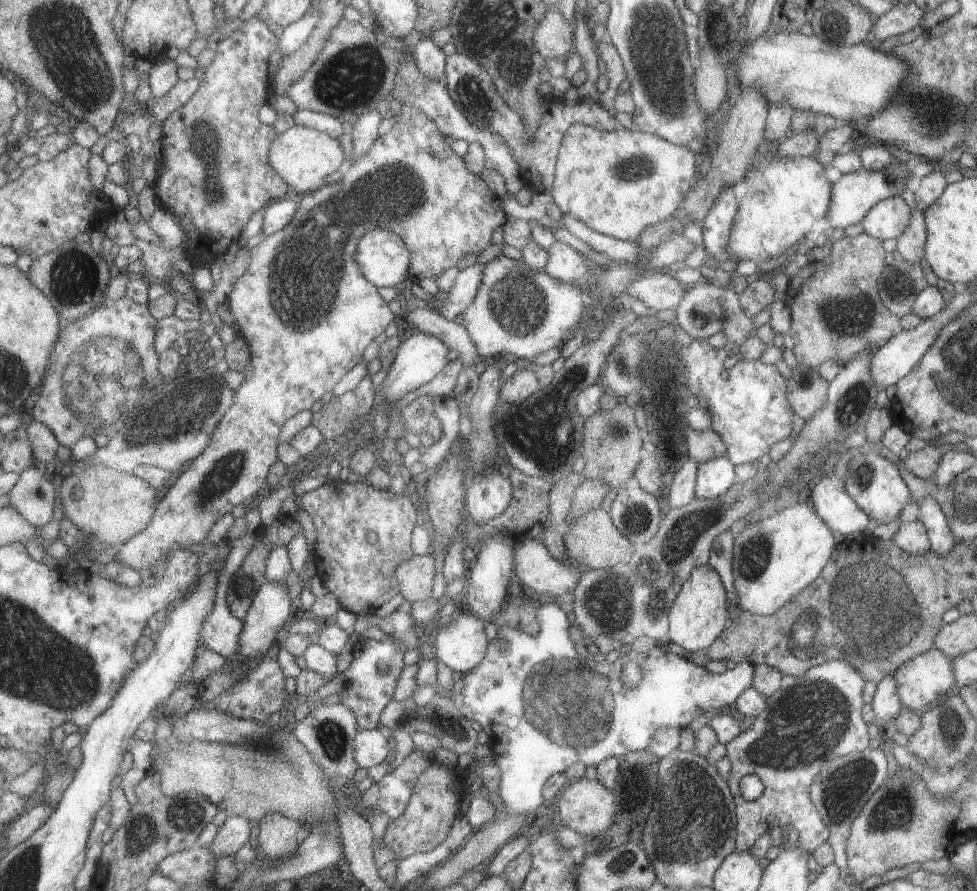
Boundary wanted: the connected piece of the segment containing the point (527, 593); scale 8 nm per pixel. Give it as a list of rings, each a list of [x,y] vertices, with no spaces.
[[[513,580],[509,590],[507,590],[507,596],[505,596],[501,610],[491,620],[485,620],[485,622],[495,624],[497,628],[515,626],[521,632],[537,638],[541,634],[541,624],[535,618],[537,610],[541,608],[539,598],[541,596],[535,590]]]

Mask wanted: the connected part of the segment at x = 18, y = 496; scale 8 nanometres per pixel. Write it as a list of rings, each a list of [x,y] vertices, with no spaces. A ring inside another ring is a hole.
[[[29,468],[21,474],[21,480],[7,494],[9,508],[17,512],[25,522],[41,528],[53,522],[53,510],[57,504],[59,482],[41,474],[37,468]]]

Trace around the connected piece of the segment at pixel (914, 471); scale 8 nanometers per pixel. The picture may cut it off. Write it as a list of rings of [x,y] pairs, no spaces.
[[[929,442],[923,450],[905,454],[903,464],[911,476],[915,476],[919,480],[931,480],[935,476],[935,470],[939,468],[943,452],[945,452],[943,446]]]

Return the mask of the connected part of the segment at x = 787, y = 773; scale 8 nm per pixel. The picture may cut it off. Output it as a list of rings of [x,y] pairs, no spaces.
[[[823,662],[799,678],[783,676],[777,692],[767,698],[767,708],[747,730],[725,744],[725,758],[731,764],[727,782],[731,782],[735,798],[741,798],[739,782],[743,776],[753,774],[763,784],[759,798],[751,802],[739,800],[739,806],[735,806],[735,818],[739,818],[739,852],[749,852],[751,846],[773,828],[799,832],[799,842],[803,846],[807,844],[809,854],[813,854],[817,846],[827,844],[827,826],[811,830],[815,828],[817,812],[809,800],[809,790],[815,786],[823,766],[839,762],[839,758],[847,754],[867,750],[867,724],[859,714],[863,706],[859,696],[863,684],[863,678],[845,662]]]

